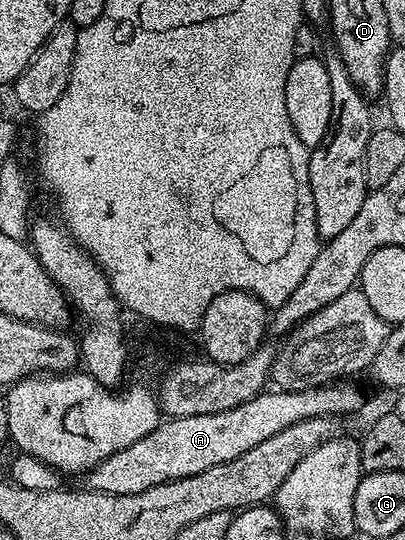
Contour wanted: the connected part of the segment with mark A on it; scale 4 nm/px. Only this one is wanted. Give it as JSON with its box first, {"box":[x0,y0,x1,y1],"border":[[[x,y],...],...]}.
{"box":[87,382,361,494],"border":[[[334,382],[324,384],[322,388],[308,388],[298,392],[266,390],[260,396],[251,398],[251,402],[243,402],[243,406],[235,406],[235,410],[223,410],[219,414],[199,414],[195,418],[169,418],[155,430],[151,430],[151,434],[139,438],[139,442],[131,442],[127,450],[119,450],[119,454],[103,458],[103,462],[99,462],[87,473],[87,488],[88,491],[103,494],[139,494],[163,482],[191,478],[191,474],[203,474],[203,470],[211,470],[211,466],[219,466],[219,462],[231,462],[231,458],[247,454],[247,450],[259,446],[259,442],[267,442],[271,434],[279,434],[279,430],[287,430],[287,426],[295,426],[297,422],[320,416],[340,418],[355,411],[360,404],[361,392],[353,382]]]}

